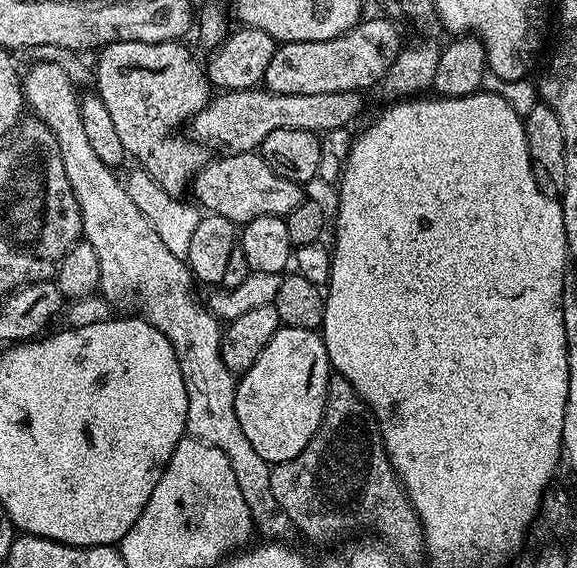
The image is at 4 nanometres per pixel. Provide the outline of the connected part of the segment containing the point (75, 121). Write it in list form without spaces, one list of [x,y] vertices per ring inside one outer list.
[[[60,61],[57,62],[37,62],[29,71],[24,71],[23,74],[23,89],[25,92],[25,105],[31,111],[34,110],[36,117],[44,122],[49,127],[49,131],[55,136],[55,140],[59,144],[59,152],[63,156],[63,168],[67,168],[67,180],[71,180],[71,188],[75,192],[75,200],[81,209],[81,233],[84,241],[91,244],[91,248],[95,248],[95,256],[99,256],[99,276],[101,277],[101,285],[99,287],[100,297],[104,298],[109,303],[110,307],[117,306],[138,306],[140,317],[149,322],[155,328],[159,328],[159,332],[163,332],[163,336],[167,336],[167,340],[171,342],[171,348],[175,348],[175,356],[179,360],[179,368],[183,372],[183,380],[187,384],[187,430],[192,437],[199,439],[201,442],[211,444],[215,448],[219,448],[219,452],[223,452],[223,456],[227,456],[227,460],[231,460],[231,468],[235,468],[235,480],[239,480],[239,492],[243,492],[243,500],[247,503],[247,508],[253,517],[253,529],[258,535],[262,534],[262,539],[272,540],[282,544],[290,541],[289,537],[294,537],[295,527],[293,521],[283,513],[281,505],[275,500],[275,492],[271,492],[271,466],[263,460],[263,456],[259,456],[259,452],[255,452],[255,448],[251,448],[251,440],[247,440],[247,435],[243,432],[243,428],[239,428],[239,416],[235,416],[235,392],[237,391],[238,379],[229,371],[227,364],[223,364],[223,356],[221,355],[221,339],[223,337],[223,326],[218,319],[214,318],[209,313],[204,305],[197,303],[197,298],[193,295],[193,286],[195,287],[195,279],[187,265],[186,259],[175,256],[175,252],[170,252],[167,244],[163,244],[163,240],[159,240],[159,232],[155,232],[155,228],[151,228],[151,224],[147,220],[147,216],[143,216],[143,212],[139,212],[139,208],[135,208],[135,200],[131,200],[131,196],[125,191],[122,179],[116,178],[114,171],[107,164],[103,164],[99,160],[99,156],[95,156],[94,149],[91,148],[91,140],[87,140],[87,131],[83,129],[83,120],[81,119],[81,100],[79,97],[78,87],[75,85],[64,65]]]

